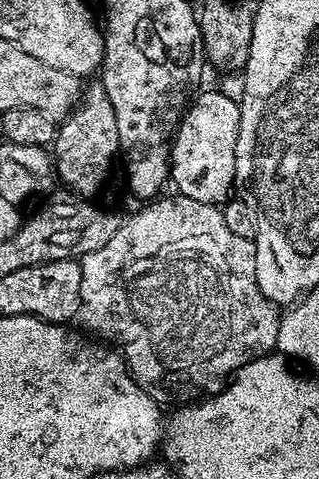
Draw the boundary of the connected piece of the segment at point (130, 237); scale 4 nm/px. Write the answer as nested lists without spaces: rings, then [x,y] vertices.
[[[171,195],[161,196],[147,202],[145,209],[137,211],[133,217],[125,216],[120,222],[118,231],[98,251],[90,251],[85,257],[79,258],[82,271],[82,291],[80,292],[81,321],[93,338],[115,347],[122,354],[124,364],[128,366],[132,378],[140,384],[161,406],[168,404],[177,397],[180,403],[188,403],[193,399],[203,399],[219,393],[228,384],[233,373],[241,369],[247,361],[252,360],[256,349],[256,247],[255,244],[239,235],[234,235],[226,227],[226,219],[222,219],[220,209],[210,203],[198,203],[198,199]]]

